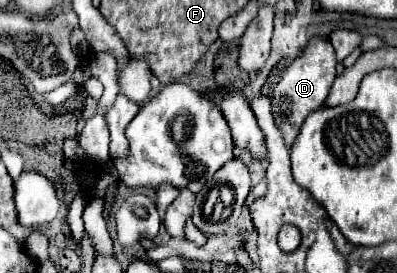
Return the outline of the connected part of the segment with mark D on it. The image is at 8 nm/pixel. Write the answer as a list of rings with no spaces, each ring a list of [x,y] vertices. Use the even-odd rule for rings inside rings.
[[[329,39],[309,41],[309,45],[303,49],[303,53],[297,59],[293,59],[293,63],[283,71],[279,83],[273,87],[271,113],[275,117],[275,125],[277,125],[283,141],[287,145],[291,145],[293,139],[297,137],[305,117],[323,105],[335,75],[337,75],[337,59],[335,59],[335,51],[333,51],[333,45],[329,43]]]

